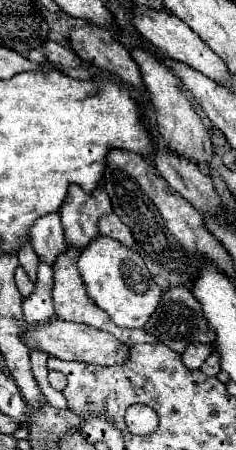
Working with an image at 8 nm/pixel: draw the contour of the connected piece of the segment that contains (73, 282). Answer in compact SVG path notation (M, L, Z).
M67 246L67 250L61 252L53 264L51 292L53 292L55 310L59 310L63 320L87 322L89 326L115 326L113 320L87 296L85 284L75 268L77 256L79 256L79 248Z

